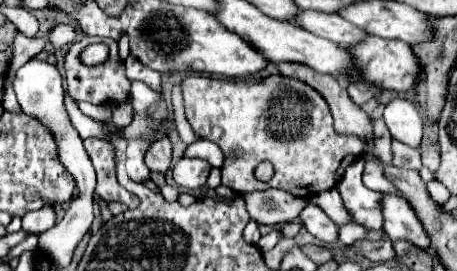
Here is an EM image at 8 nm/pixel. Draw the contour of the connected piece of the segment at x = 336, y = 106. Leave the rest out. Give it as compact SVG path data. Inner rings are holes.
M278 63L278 69L280 69L282 75L292 75L292 77L296 77L296 79L308 81L308 85L314 85L314 89L316 89L318 93L322 93L324 99L326 99L328 105L330 105L330 111L332 111L332 117L334 117L334 129L336 129L338 133L342 133L342 135L356 135L356 137L362 141L362 145L364 145L362 157L364 157L366 161L378 161L378 157L374 155L374 139L372 139L374 135L372 135L372 121L370 121L370 117L350 99L346 87L344 87L336 77L318 73L318 71L310 69L310 67L304 65L304 63Z

